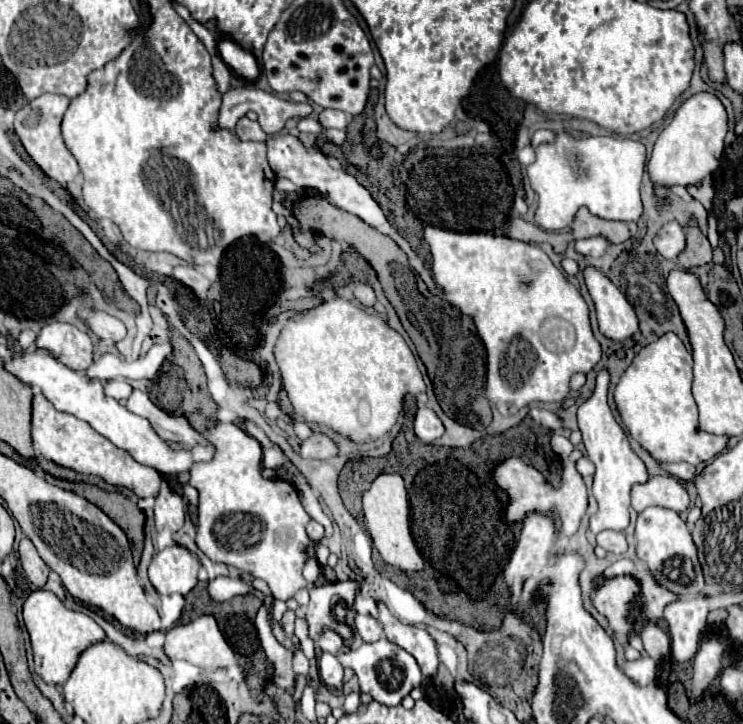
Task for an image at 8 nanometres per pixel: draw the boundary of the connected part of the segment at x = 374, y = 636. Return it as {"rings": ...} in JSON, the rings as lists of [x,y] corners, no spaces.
{"rings":[[[357,613],[355,619],[353,619],[353,625],[355,625],[355,631],[361,635],[361,639],[367,641],[367,643],[377,641],[377,639],[383,637],[383,627],[371,615],[359,615]]]}

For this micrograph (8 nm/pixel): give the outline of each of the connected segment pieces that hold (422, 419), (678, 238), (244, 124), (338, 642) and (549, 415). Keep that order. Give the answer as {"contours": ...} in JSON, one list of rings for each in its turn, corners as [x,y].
{"contours":[[[[429,407],[417,409],[417,413],[415,413],[415,435],[423,443],[433,443],[435,439],[439,439],[443,435],[443,431],[445,431],[445,427],[433,409],[429,409]]],[[[677,221],[665,223],[657,231],[657,235],[653,239],[653,245],[659,251],[659,255],[663,255],[665,259],[675,261],[677,255],[685,249],[685,231],[683,231],[683,227]]],[[[243,117],[243,119],[237,123],[235,131],[237,131],[239,137],[243,137],[243,139],[251,139],[251,141],[265,141],[265,139],[267,139],[267,135],[265,135],[263,129],[259,127],[259,123],[257,123],[257,121],[249,121],[247,117]]],[[[327,629],[327,631],[321,635],[321,639],[319,639],[319,647],[321,647],[321,651],[337,653],[337,651],[343,647],[343,639],[341,639],[335,631]]],[[[541,407],[529,409],[529,417],[533,421],[537,421],[539,425],[543,425],[543,427],[563,427],[563,419],[557,413],[547,411],[547,409],[541,409]]]]}

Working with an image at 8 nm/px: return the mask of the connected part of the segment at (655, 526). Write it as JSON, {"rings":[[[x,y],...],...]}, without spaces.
{"rings":[[[647,507],[637,517],[635,525],[635,537],[637,537],[637,557],[643,559],[649,567],[649,571],[655,575],[655,579],[671,589],[673,593],[679,593],[683,597],[695,597],[703,593],[705,581],[701,573],[701,565],[697,561],[697,549],[691,539],[691,533],[685,525],[685,521],[667,507]]]}

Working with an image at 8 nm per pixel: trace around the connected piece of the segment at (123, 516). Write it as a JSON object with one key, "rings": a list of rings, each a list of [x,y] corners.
{"rings":[[[75,483],[75,487],[77,487],[75,491],[81,497],[87,497],[87,501],[99,505],[99,509],[103,509],[127,533],[127,539],[129,539],[131,551],[133,551],[133,559],[135,559],[135,563],[139,563],[139,557],[143,551],[143,523],[145,523],[143,511],[119,491],[109,493],[105,489],[89,485],[89,483]]]}

